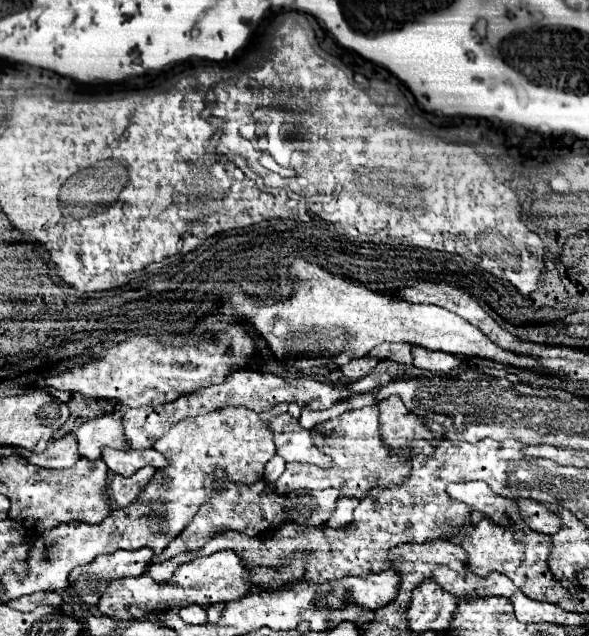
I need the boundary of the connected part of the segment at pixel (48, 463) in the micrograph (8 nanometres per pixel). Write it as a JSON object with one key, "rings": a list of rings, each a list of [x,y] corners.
{"rings":[[[71,434],[63,436],[61,440],[53,440],[45,454],[37,456],[27,450],[17,450],[17,452],[23,454],[33,464],[43,466],[43,468],[67,468],[67,466],[73,466],[81,458],[77,454],[77,440]]]}

